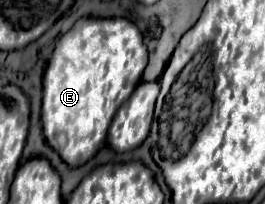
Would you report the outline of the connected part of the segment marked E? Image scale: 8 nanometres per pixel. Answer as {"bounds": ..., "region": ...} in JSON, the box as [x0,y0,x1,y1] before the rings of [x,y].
{"bounds":[42,16,148,166],"region":[[[84,16],[56,40],[50,62],[42,76],[42,126],[48,144],[62,156],[68,166],[88,162],[102,146],[112,116],[120,104],[138,86],[148,62],[148,48],[140,30],[126,18],[90,18]]]}

